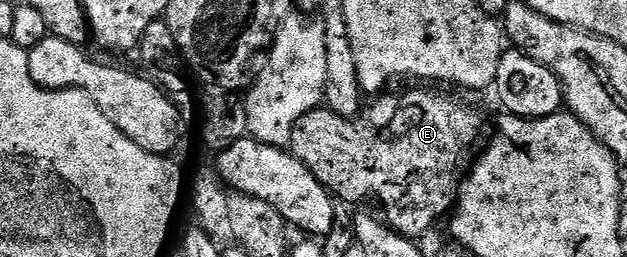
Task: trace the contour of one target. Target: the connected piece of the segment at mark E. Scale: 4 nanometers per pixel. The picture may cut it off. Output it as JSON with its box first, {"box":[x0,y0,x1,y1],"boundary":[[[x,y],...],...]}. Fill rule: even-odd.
{"box":[288,88,481,239],"boundary":[[[421,88],[425,89],[415,89],[402,97],[382,96],[378,105],[370,109],[368,106],[354,118],[340,117],[327,107],[313,109],[295,123],[288,143],[293,156],[308,167],[334,198],[365,201],[377,197],[384,220],[396,233],[410,239],[421,239],[441,216],[444,218],[454,208],[463,178],[475,161],[473,148],[481,137],[481,117],[471,106],[464,105],[457,97],[436,93],[433,90],[436,88]]]}

